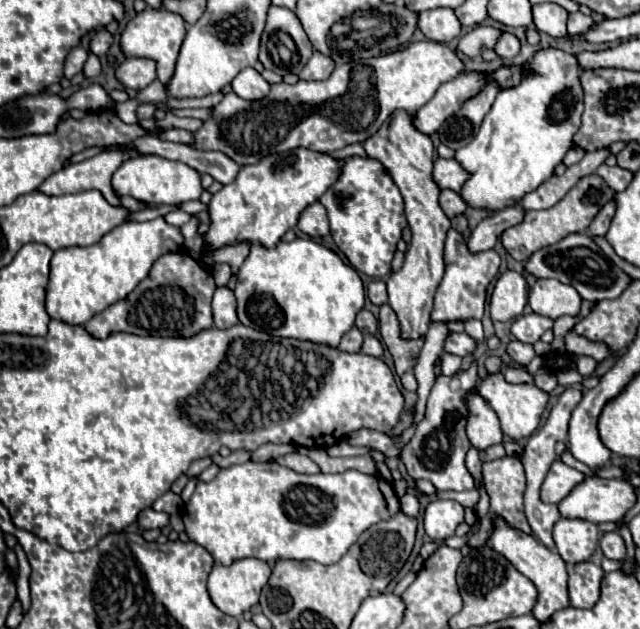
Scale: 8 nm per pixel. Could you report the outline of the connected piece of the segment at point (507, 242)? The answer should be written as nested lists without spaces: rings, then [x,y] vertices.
[[[597,174],[585,176],[581,178],[571,190],[569,194],[557,202],[553,208],[549,210],[529,210],[525,220],[509,230],[505,230],[505,234],[501,234],[501,242],[505,246],[505,250],[519,262],[525,262],[531,258],[533,252],[537,252],[539,248],[551,246],[555,242],[559,242],[561,238],[565,238],[567,234],[573,232],[587,232],[591,220],[597,216],[597,212],[613,198],[613,190],[605,184],[605,180]]]

